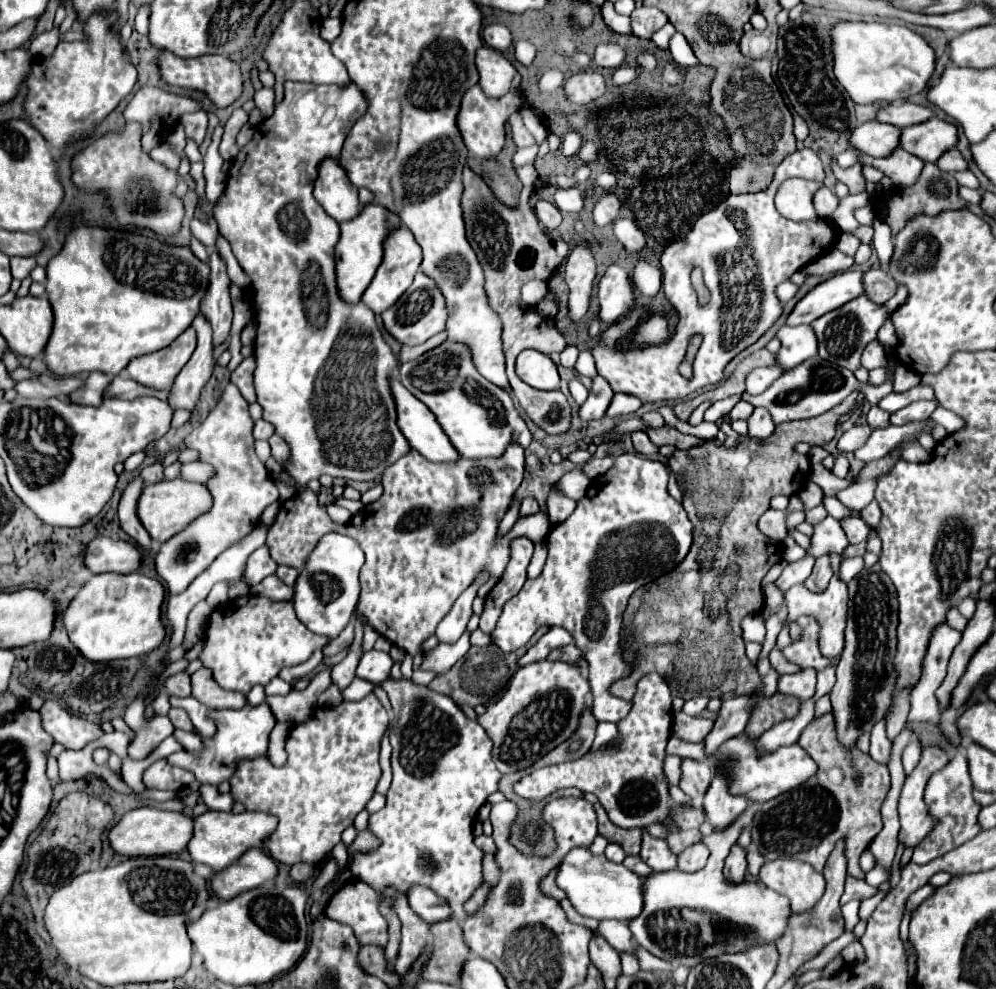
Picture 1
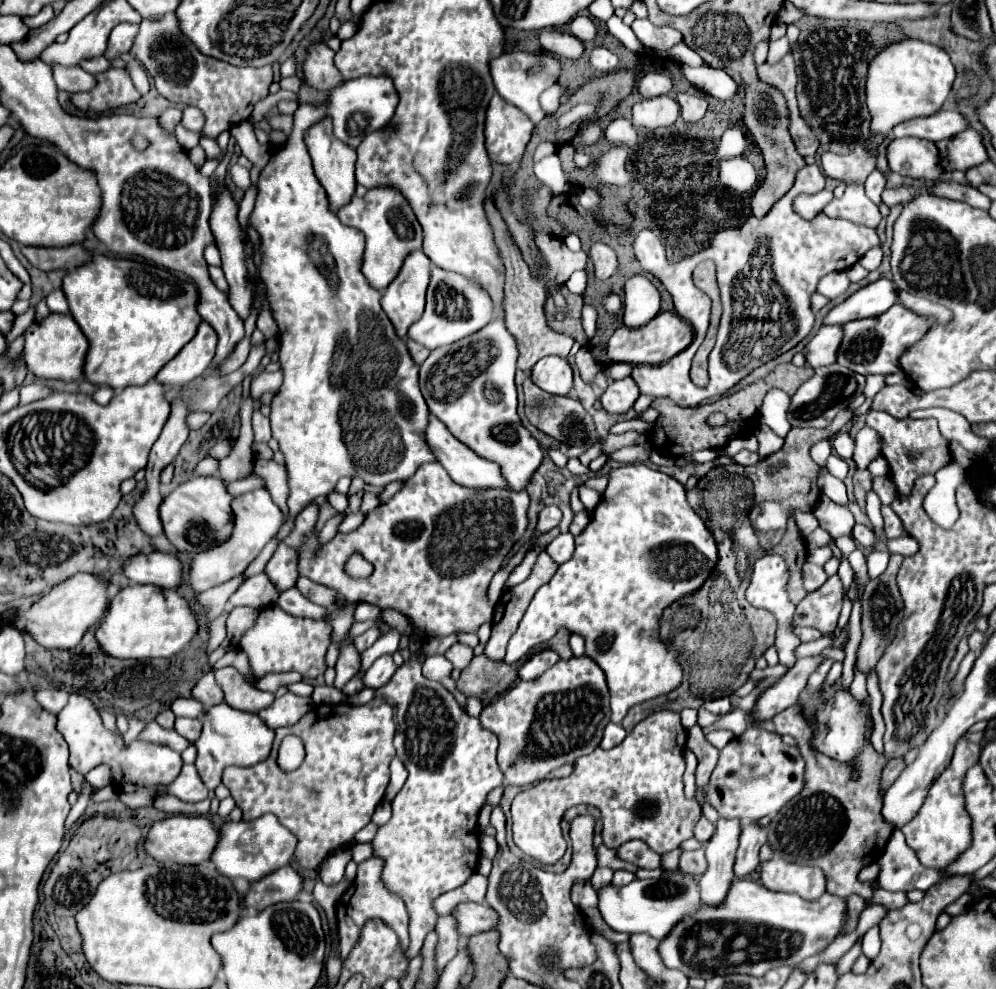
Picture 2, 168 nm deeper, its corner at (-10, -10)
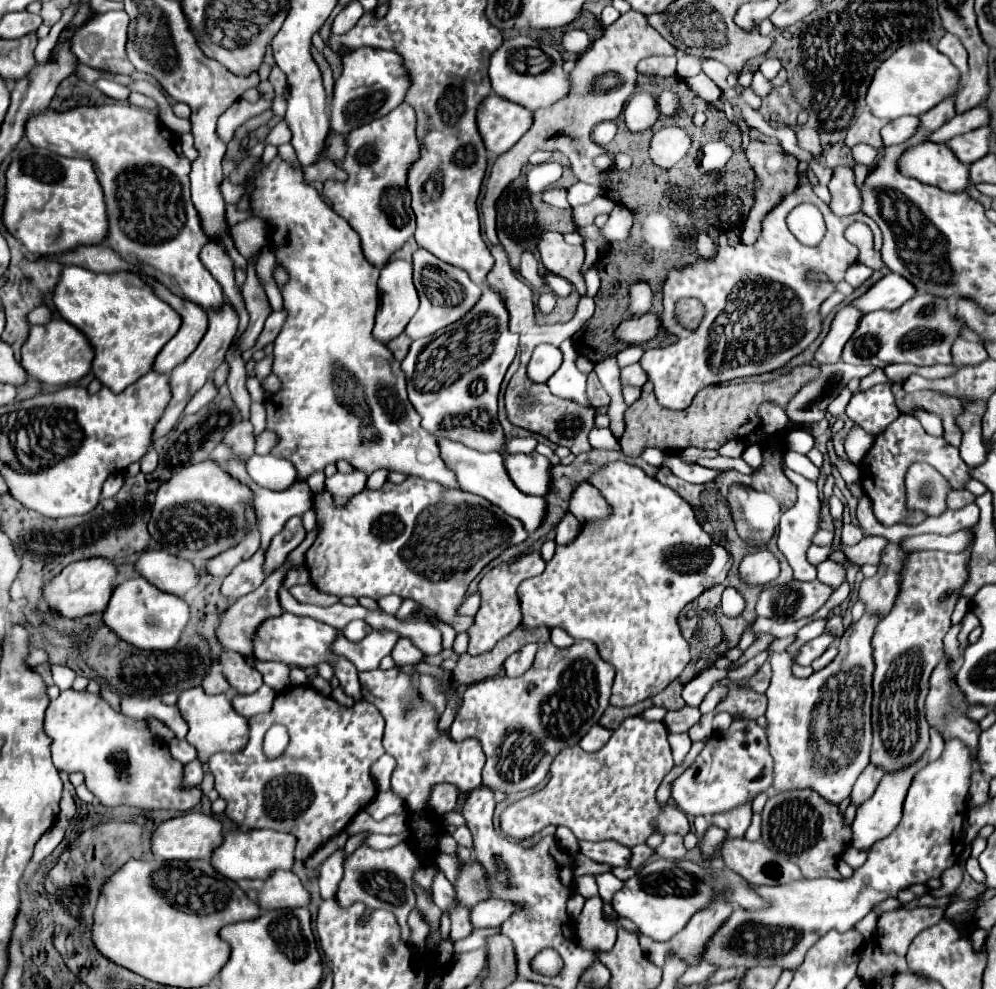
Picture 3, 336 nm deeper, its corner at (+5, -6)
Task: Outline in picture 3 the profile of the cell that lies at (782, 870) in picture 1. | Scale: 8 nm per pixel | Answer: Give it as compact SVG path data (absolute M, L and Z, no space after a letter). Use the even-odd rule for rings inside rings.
M727 838L719 844L719 852L723 856L725 866L739 872L751 884L777 886L801 880L801 870L793 862L769 850L763 842Z

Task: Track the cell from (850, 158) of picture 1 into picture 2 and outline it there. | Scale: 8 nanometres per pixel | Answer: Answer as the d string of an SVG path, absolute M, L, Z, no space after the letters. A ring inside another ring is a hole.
M904 38L894 44L886 44L872 60L870 60L868 80L866 80L866 106L872 116L868 146L878 148L892 132L892 128L908 118L928 116L942 108L946 102L952 82L956 78L954 64L950 56L928 42Z

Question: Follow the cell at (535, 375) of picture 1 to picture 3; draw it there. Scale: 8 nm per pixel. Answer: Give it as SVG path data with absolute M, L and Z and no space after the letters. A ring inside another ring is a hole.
M541 344L535 348L531 356L531 362L527 366L527 376L533 382L547 382L555 374L555 370L561 366L561 360L563 360L563 354L557 346Z

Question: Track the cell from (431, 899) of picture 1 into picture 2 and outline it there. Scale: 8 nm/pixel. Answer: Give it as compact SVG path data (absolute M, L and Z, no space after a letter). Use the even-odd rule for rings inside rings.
M462 902L452 910L456 920L456 930L460 936L474 936L478 932L492 930L496 926L496 912L488 908L488 904Z

